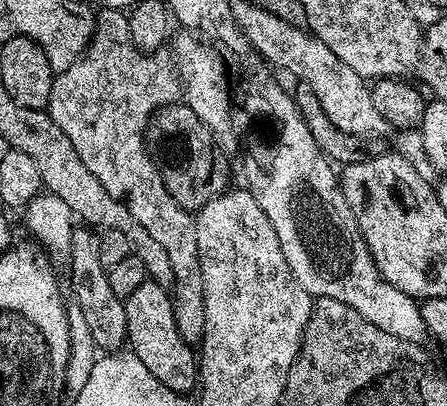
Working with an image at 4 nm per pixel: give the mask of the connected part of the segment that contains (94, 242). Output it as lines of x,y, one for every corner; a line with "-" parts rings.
89,226
74,227
71,236
69,284
73,287
75,298
79,302
98,349
115,352
127,339
125,308
123,301
117,298
109,284
108,269
101,264
99,237
100,235

